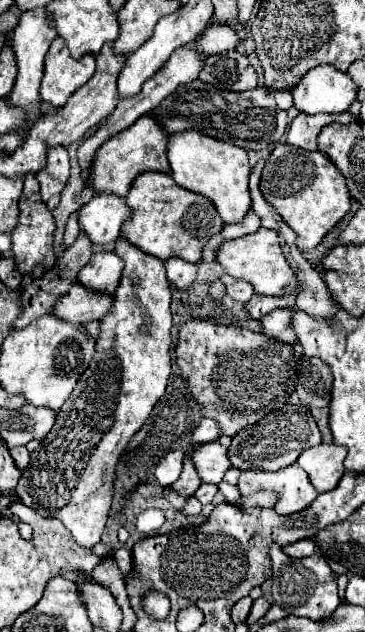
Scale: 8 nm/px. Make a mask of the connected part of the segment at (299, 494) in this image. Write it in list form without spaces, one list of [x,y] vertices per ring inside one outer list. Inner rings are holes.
[[[298,464],[276,472],[242,470],[236,488],[240,494],[252,494],[256,490],[272,490],[280,494],[280,500],[274,507],[277,514],[296,514],[306,510],[318,496],[308,474]]]

